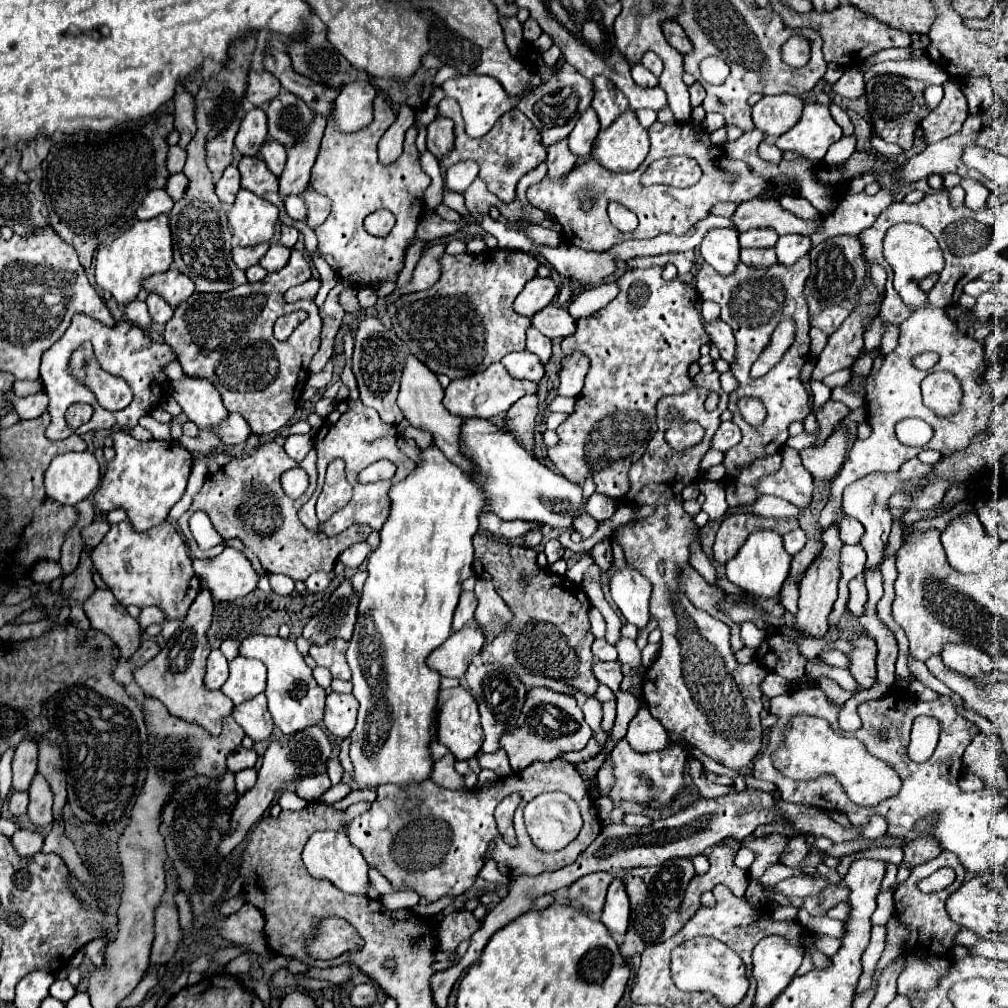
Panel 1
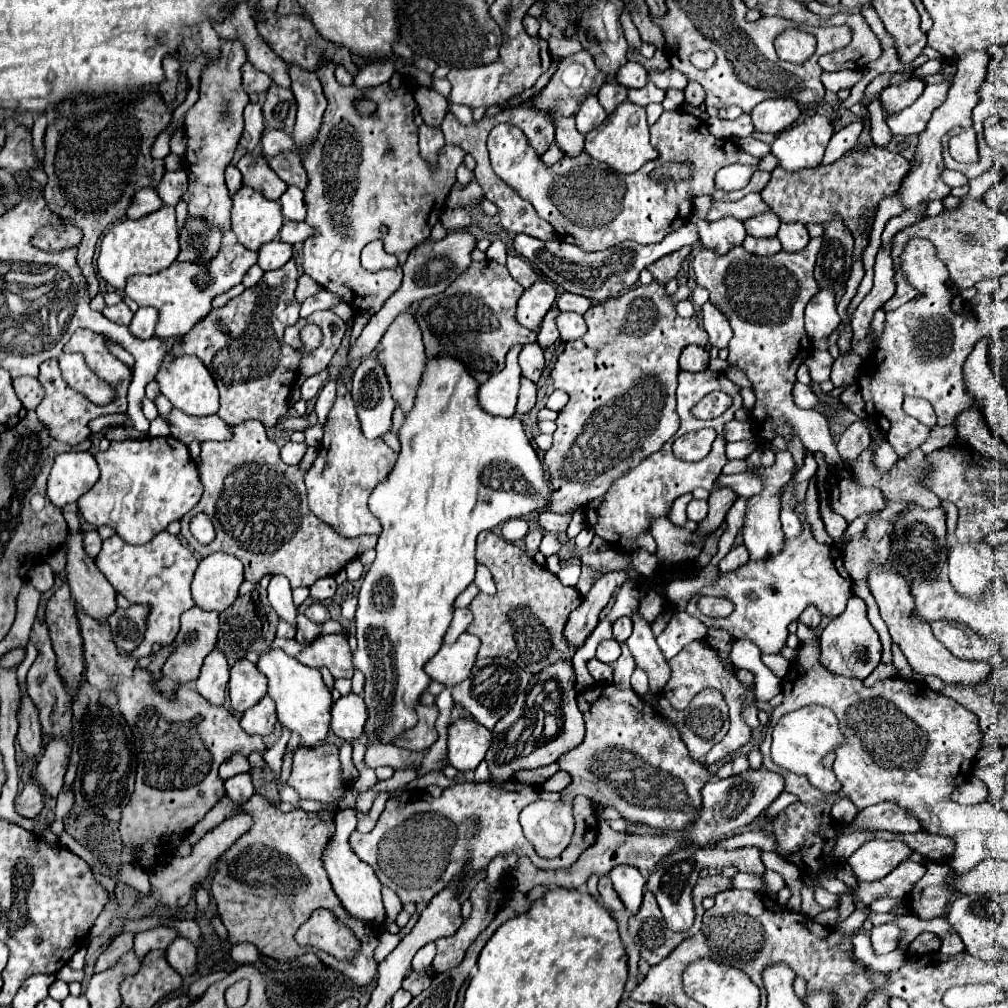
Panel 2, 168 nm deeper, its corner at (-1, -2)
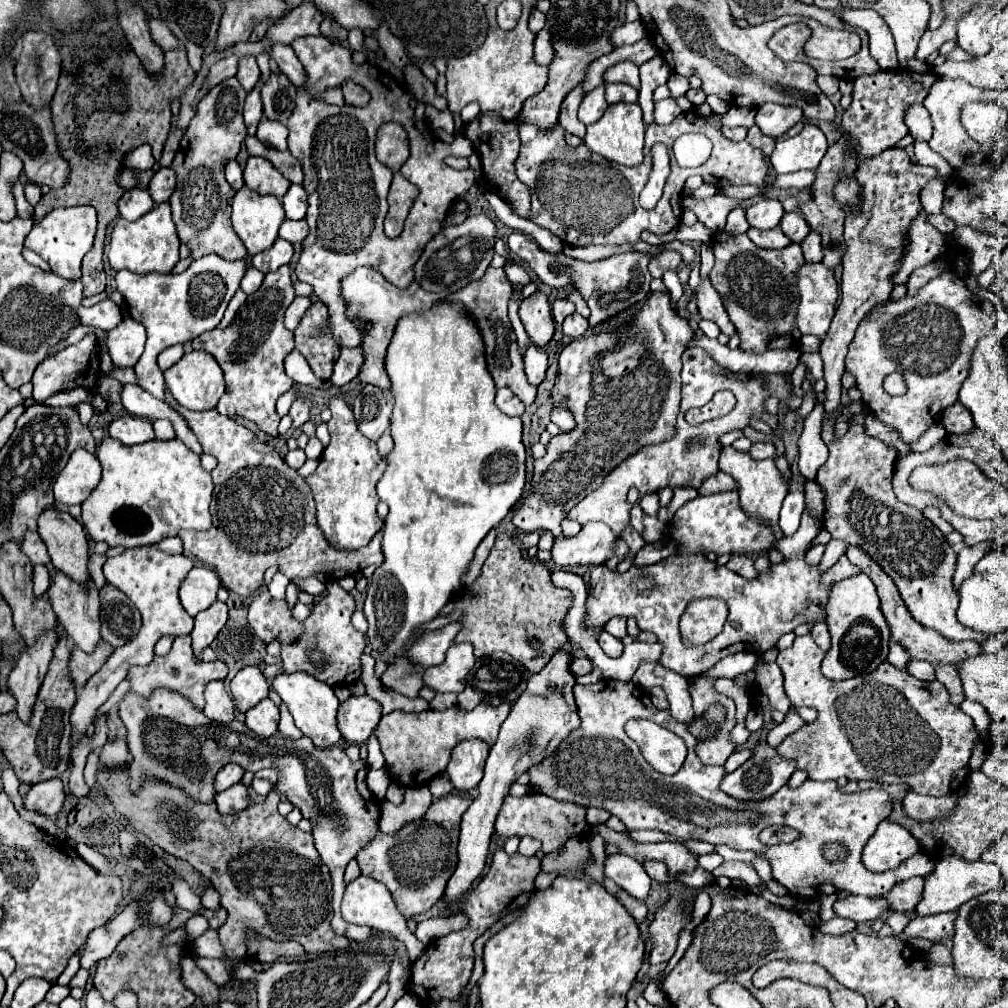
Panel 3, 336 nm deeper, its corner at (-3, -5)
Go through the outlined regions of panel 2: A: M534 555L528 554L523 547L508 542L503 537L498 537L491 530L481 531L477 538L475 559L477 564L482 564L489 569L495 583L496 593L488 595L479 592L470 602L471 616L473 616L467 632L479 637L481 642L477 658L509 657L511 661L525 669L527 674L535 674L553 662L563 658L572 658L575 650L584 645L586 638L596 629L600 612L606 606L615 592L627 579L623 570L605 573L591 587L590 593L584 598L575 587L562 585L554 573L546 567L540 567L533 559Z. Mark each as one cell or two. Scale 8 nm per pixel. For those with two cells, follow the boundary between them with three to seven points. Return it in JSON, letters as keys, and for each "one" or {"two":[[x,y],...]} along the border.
{"A":{"two":[[583,598],[580,604],[568,615],[562,629],[562,638],[575,649]]}}

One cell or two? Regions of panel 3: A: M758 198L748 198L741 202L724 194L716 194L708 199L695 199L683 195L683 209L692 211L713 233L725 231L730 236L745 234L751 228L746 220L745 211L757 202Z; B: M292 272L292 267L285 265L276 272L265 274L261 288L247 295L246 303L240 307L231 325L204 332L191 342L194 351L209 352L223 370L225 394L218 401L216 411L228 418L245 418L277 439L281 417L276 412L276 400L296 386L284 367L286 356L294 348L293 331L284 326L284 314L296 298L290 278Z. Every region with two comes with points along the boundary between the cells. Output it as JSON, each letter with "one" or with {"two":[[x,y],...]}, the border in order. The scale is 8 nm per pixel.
{"A":{"two":[[744,211],[740,207],[733,208],[727,214],[724,230]]},"B":"one"}

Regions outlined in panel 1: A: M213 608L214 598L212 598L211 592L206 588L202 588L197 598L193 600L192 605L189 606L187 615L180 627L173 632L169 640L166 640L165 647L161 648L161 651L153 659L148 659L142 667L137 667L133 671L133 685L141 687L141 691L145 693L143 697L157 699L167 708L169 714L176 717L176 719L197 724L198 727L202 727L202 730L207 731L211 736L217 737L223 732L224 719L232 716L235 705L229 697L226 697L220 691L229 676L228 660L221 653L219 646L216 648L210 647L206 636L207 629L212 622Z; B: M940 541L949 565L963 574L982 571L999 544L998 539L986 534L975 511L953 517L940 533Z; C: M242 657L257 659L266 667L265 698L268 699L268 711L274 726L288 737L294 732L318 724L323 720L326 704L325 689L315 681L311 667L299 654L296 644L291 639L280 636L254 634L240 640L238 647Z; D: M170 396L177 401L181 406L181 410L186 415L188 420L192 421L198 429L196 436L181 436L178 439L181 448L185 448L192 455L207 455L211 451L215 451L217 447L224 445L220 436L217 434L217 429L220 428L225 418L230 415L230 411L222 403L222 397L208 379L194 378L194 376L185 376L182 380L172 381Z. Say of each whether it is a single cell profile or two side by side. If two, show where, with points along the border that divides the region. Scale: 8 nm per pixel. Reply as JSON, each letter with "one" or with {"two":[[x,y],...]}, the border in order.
{"A":{"two":[[212,648],[206,658],[203,679],[209,688],[219,690]]},"B":"one","C":"one","D":"one"}

